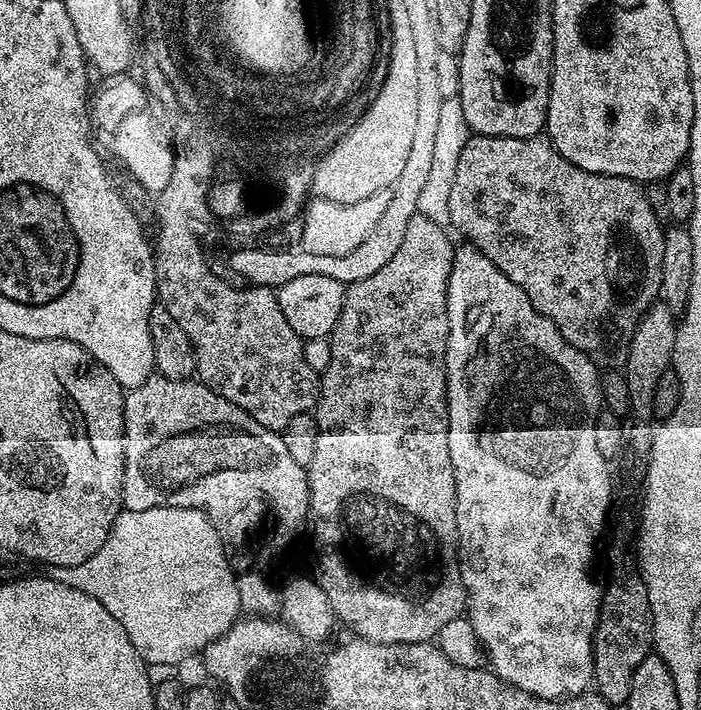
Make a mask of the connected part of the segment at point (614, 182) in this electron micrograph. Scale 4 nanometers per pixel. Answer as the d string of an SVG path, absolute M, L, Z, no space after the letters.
M469 135L466 146L462 146L462 154L458 154L458 170L454 174L454 187L450 190L450 224L457 228L465 236L471 247L478 249L510 282L514 282L530 298L537 310L578 350L588 353L588 357L597 366L620 366L628 357L628 347L632 341L634 330L638 322L648 312L653 304L657 303L660 296L660 283L662 282L662 250L664 249L665 229L660 228L660 220L652 209L650 201L644 197L644 192L639 183L627 180L621 176L607 176L606 174L594 174L566 162L562 154L553 146L551 140L543 135L530 138L506 138L505 136L478 136Z

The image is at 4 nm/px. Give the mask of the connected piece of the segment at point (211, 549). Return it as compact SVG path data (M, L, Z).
M197 508L121 510L114 522L114 526L110 530L110 534L106 538L106 542L102 542L102 546L98 546L98 550L94 554L90 554L90 558L86 558L86 562L82 562L78 566L49 567L46 574L54 582L62 582L62 586L70 586L74 590L82 590L86 594L90 594L90 598L98 598L98 602L102 602L102 606L106 606L106 610L110 610L110 614L114 614L118 626L122 626L122 630L126 630L126 634L141 660L149 665L180 664L191 652L196 652L196 654L203 653L204 647L218 639L226 630L232 628L241 615L240 592L236 589L234 572L228 569L227 555L229 556L229 553L226 551L225 544L220 541L220 536L216 533L216 527L209 522L207 514L202 510Z

